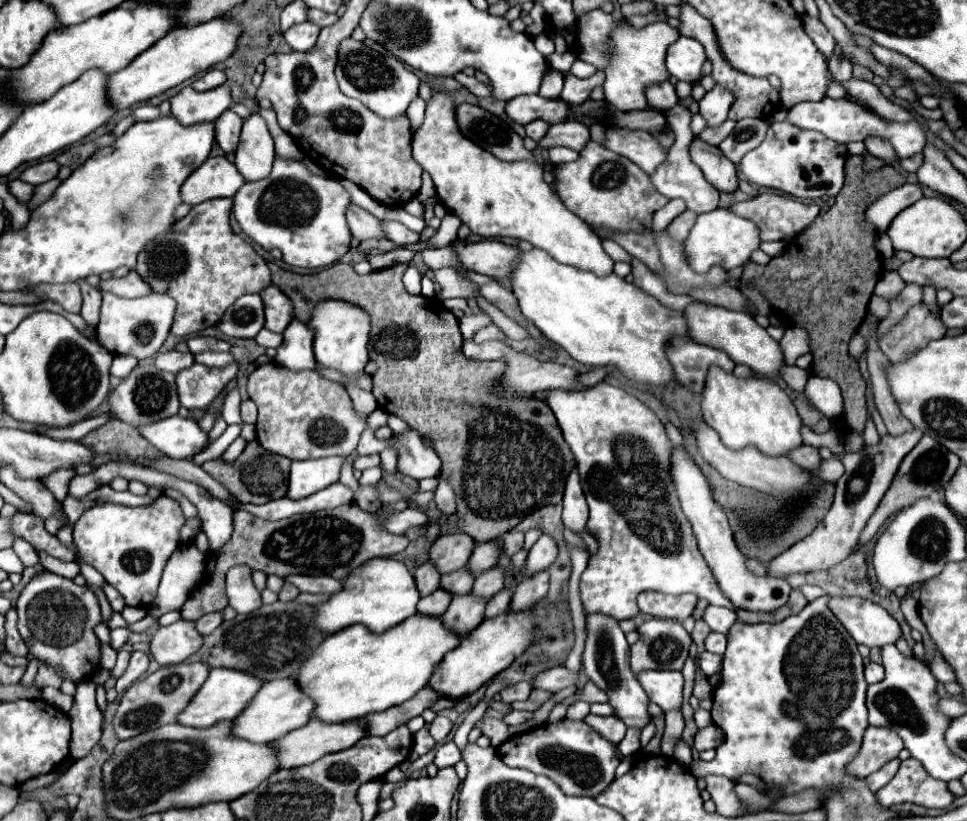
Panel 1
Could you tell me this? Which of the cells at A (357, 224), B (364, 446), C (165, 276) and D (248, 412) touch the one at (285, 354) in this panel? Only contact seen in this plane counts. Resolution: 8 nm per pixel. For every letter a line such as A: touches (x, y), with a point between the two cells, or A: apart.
A: apart
B: apart
C: apart
D: apart

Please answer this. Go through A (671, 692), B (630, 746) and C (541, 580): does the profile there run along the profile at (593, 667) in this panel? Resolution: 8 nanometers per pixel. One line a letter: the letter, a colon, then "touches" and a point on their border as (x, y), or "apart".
A: touches (642, 688)
B: touches (634, 726)
C: apart

